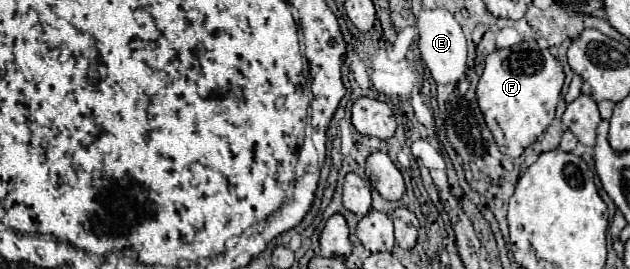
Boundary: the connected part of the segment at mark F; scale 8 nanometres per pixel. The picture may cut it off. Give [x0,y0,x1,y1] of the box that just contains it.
[477,45,563,157]

